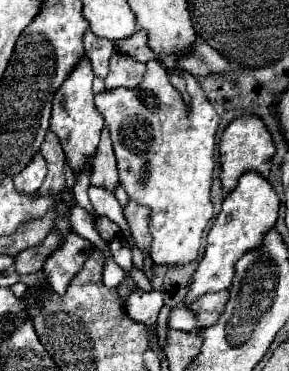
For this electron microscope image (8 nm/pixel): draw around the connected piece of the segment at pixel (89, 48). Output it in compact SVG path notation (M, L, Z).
M90 29L84 35L84 57L90 59L94 75L104 79L108 73L108 61L114 53L114 45L108 39L96 37Z

